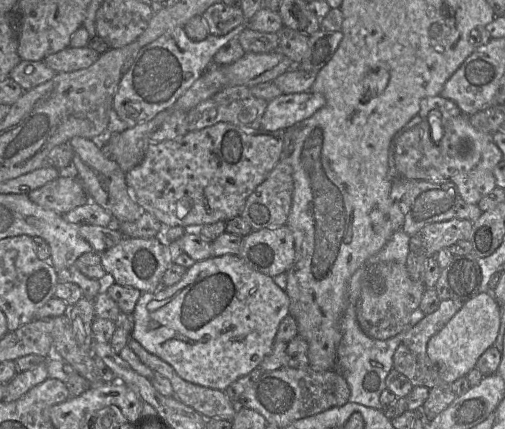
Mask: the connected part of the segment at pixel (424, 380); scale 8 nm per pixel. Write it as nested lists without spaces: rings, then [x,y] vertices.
[[[441,300],[438,309],[418,322],[410,325],[405,330],[405,336],[393,355],[393,367],[396,371],[406,376],[414,387],[427,387],[429,389],[451,385],[445,383],[439,376],[437,366],[431,361],[427,354],[429,340],[441,331],[452,317],[462,308],[464,302],[457,300]]]

